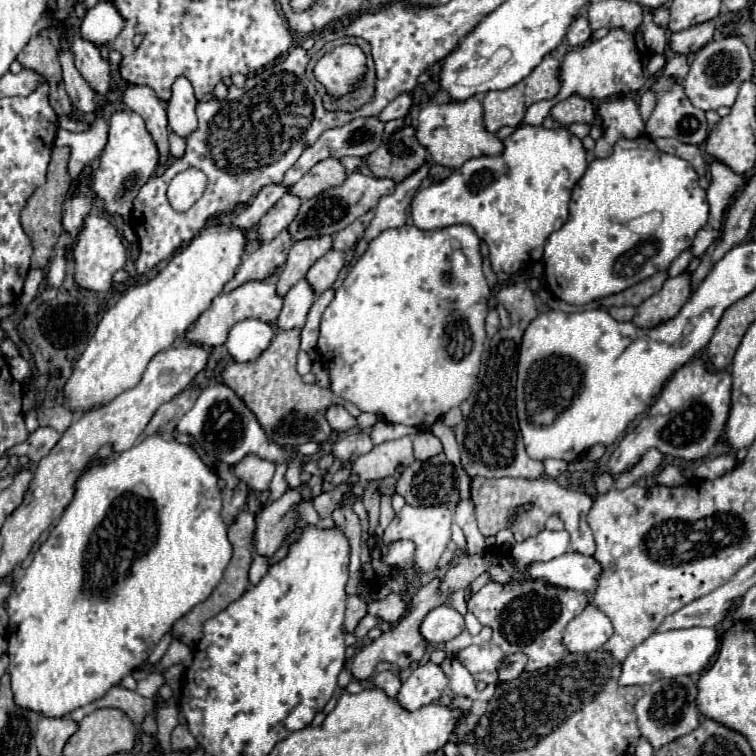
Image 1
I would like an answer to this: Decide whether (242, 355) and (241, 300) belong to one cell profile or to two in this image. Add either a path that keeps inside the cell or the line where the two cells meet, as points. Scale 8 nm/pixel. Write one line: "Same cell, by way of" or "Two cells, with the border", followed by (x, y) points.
Two cells, with the border (224, 345), (227, 342), (229, 331), (239, 321), (256, 319), (275, 325)

